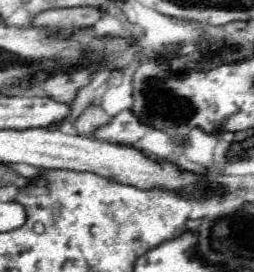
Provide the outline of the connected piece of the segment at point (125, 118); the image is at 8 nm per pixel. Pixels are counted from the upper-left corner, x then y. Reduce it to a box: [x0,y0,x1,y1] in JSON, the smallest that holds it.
[94,110,150,146]

